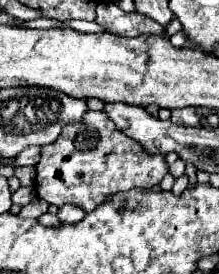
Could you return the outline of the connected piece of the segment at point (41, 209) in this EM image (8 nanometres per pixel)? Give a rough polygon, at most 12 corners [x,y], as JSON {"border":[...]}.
{"border":[[33,197],[29,205],[21,207],[21,217],[37,219],[47,211],[49,203]]}

